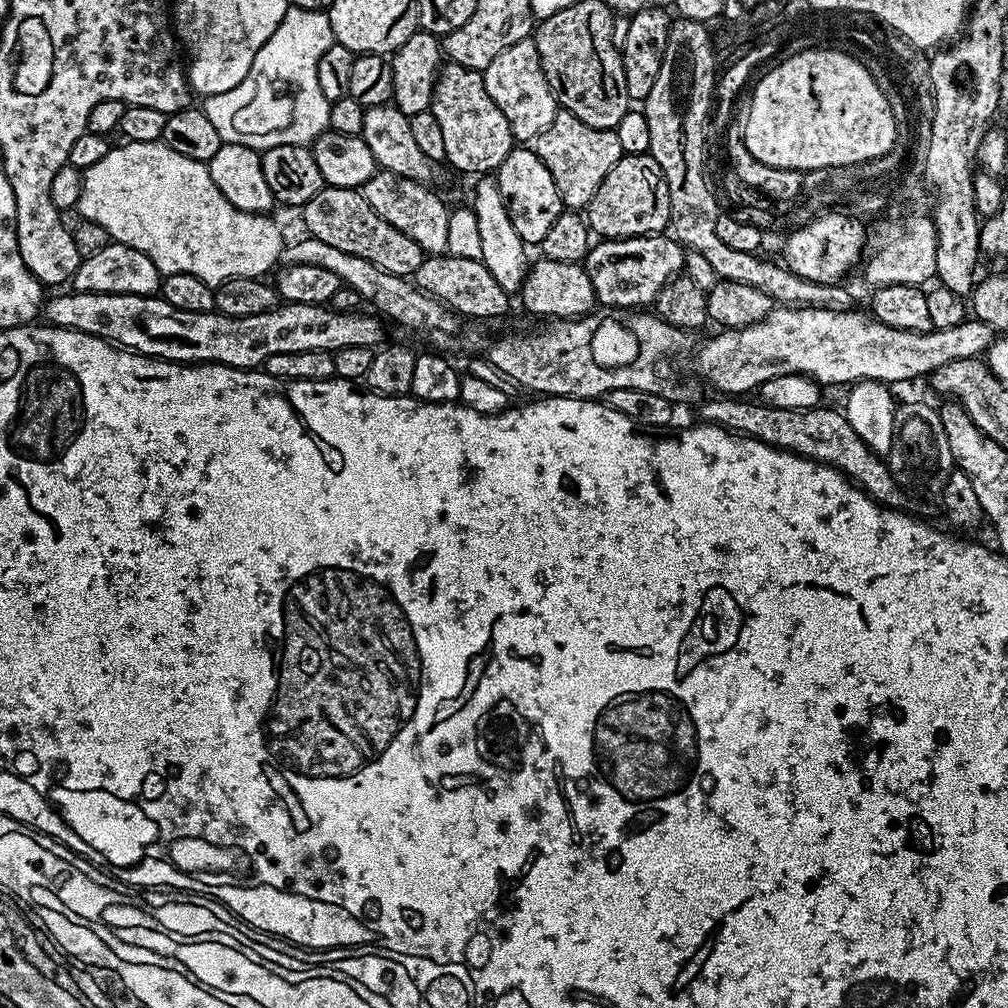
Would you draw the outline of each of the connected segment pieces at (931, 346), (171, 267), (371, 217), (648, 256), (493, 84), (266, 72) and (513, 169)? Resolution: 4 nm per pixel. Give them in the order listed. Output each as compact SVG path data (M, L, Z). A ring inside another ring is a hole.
M776 306L773 307L770 314L766 314L766 318L762 318L762 322L754 322L745 328L730 328L727 330L717 331L717 336L712 336L700 349L696 352L696 372L704 380L709 380L714 387L717 388L717 393L720 394L748 394L748 391L759 389L762 382L766 382L770 378L778 378L778 374L802 374L803 376L811 376L817 384L827 386L827 384L844 384L851 386L859 380L878 380L889 386L896 386L903 380L916 380L919 376L924 378L931 377L933 372L937 372L942 366L946 366L955 360L962 358L970 358L971 360L983 357L987 353L989 346L992 345L994 333L992 327L986 322L975 318L964 320L958 326L953 328L933 328L930 332L911 332L910 330L898 330L886 326L880 320L873 318L871 315L863 316L860 312L852 312L853 310L841 310L838 308L810 308L807 306Z
M155 140L154 142L120 142L120 145L109 147L106 158L101 158L94 166L83 169L84 181L82 182L82 194L80 195L80 203L78 205L80 215L90 222L98 222L98 226L102 226L108 232L109 237L115 243L125 244L134 250L142 250L142 254L146 254L146 258L150 258L150 262L154 262L156 269L164 276L170 274L194 274L194 278L202 278L202 282L213 286L219 286L230 278L238 278L239 276L263 277L264 272L268 272L277 263L281 263L286 247L286 239L280 233L280 228L271 219L268 214L259 212L247 212L240 210L231 204L226 198L226 194L222 194L222 190L218 190L218 186L214 186L214 178L210 178L210 170L207 163L203 160L195 160L194 158L186 158L186 154L178 154L178 150L174 150L169 144Z
M325 186L310 198L310 202L302 205L304 212L304 232L318 238L318 242L326 242L343 250L346 254L354 254L358 258L366 258L366 262L374 262L382 270L395 276L415 277L418 266L422 266L425 253L414 238L402 234L386 218L382 218L366 202L363 191L354 188L329 188Z
M668 234L627 236L625 240L604 238L596 243L589 247L582 263L590 274L597 301L608 310L644 310L655 305L662 286L681 275L684 266L685 249Z
M535 39L519 40L514 42L514 46L506 46L506 50L502 50L502 54L498 54L498 58L494 58L494 62L490 62L490 66L486 66L482 71L486 94L490 94L498 110L506 114L506 122L517 141L535 141L536 136L542 134L542 130L546 130L550 122L554 122L558 105L546 82Z
M289 7L278 30L274 30L274 34L270 34L270 38L262 46L262 50L254 54L250 74L246 74L246 78L242 78L242 82L238 82L234 90L226 90L226 94L214 94L203 101L206 118L210 118L214 130L218 130L221 141L257 150L287 144L308 146L323 132L329 131L330 102L326 94L322 94L322 86L318 86L318 62L322 54L330 50L332 43L332 27L327 11Z
M513 147L511 154L496 169L494 179L500 188L502 202L505 203L514 229L525 245L539 246L542 238L546 238L546 230L554 226L554 218L558 218L562 211L560 192L554 186L554 178L550 170L546 170L542 158L538 158L538 154L531 147Z

